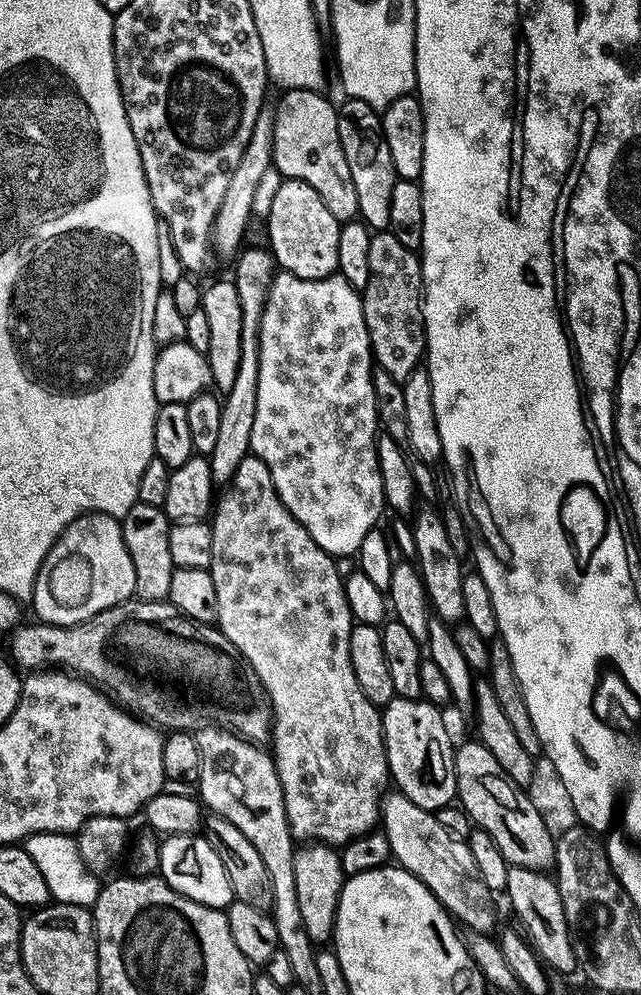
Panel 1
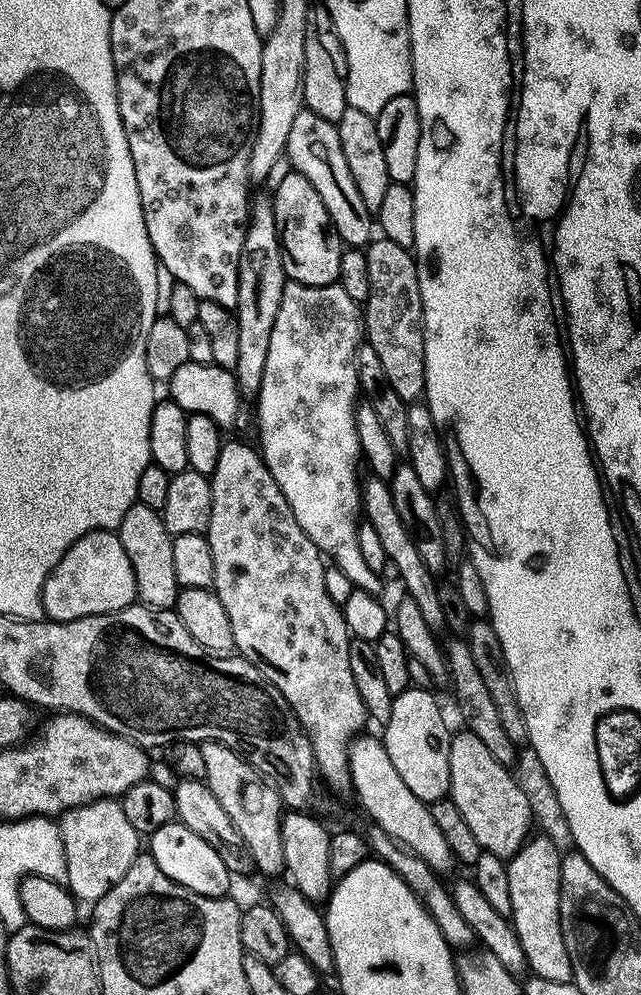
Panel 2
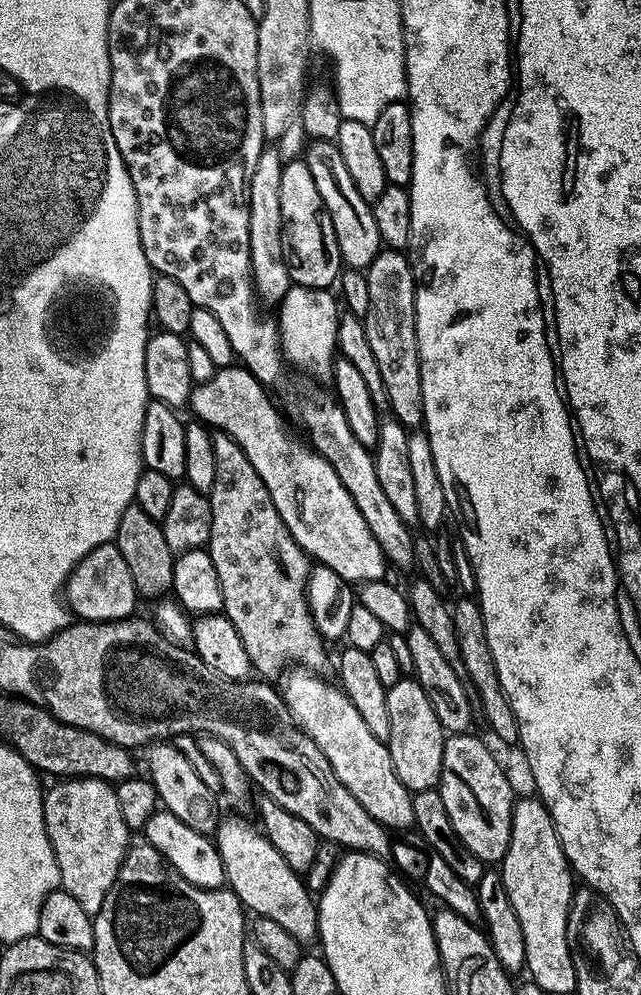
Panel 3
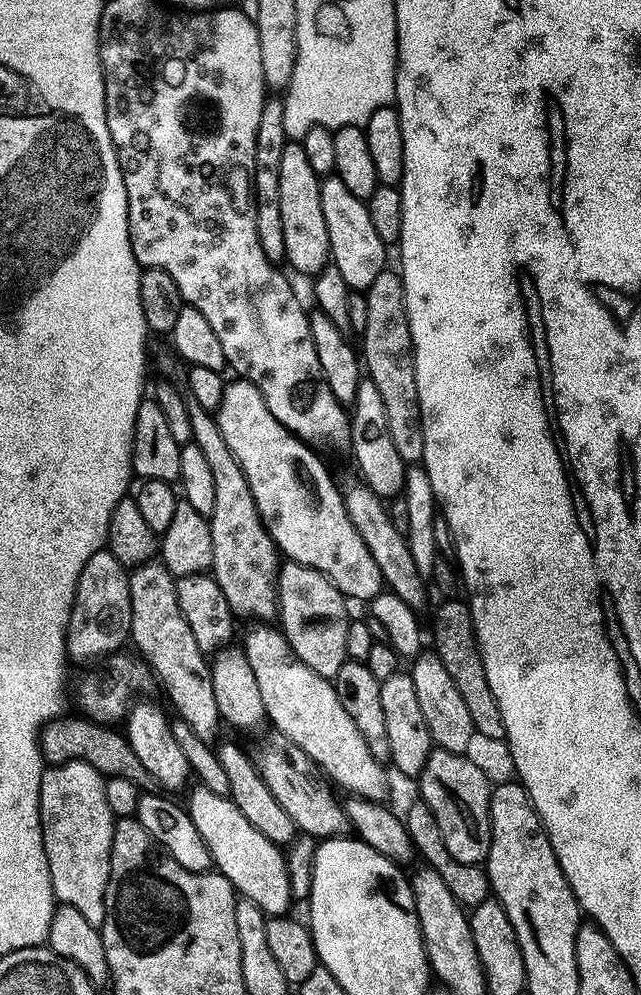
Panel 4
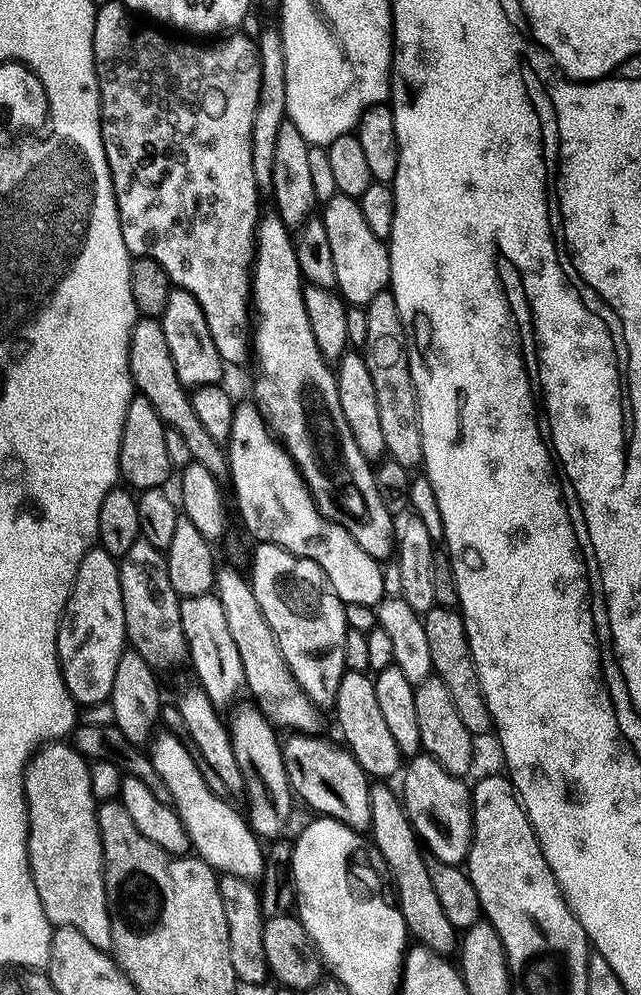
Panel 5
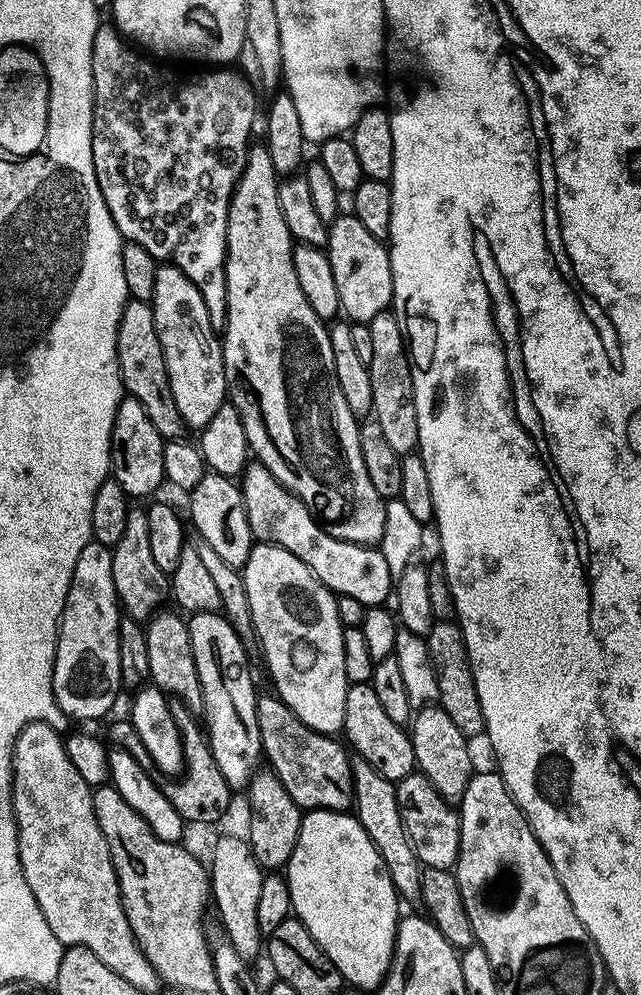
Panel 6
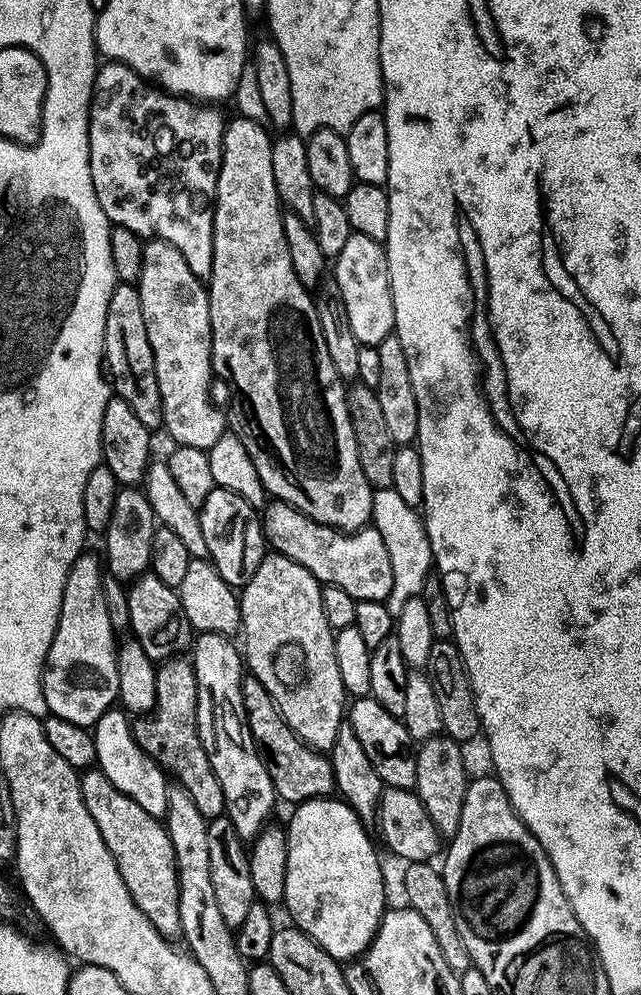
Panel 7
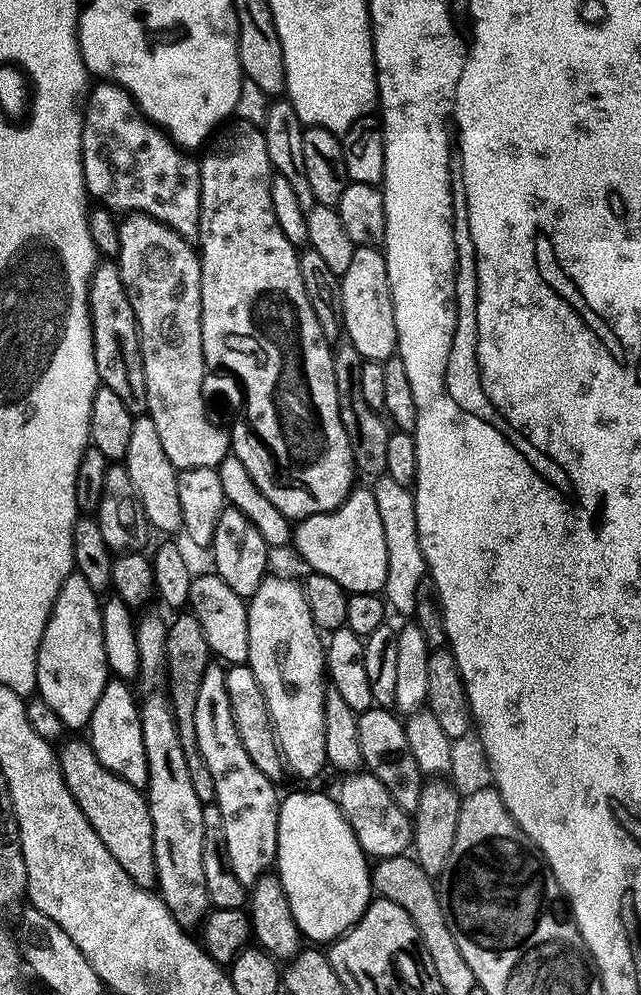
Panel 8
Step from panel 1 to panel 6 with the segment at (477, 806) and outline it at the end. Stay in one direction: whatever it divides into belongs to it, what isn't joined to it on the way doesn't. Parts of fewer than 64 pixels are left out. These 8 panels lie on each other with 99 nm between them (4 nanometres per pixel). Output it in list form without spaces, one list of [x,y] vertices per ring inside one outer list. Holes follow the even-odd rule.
[[[414,770],[396,784],[398,806],[412,849],[424,868],[455,869],[460,853],[460,814],[419,770]]]

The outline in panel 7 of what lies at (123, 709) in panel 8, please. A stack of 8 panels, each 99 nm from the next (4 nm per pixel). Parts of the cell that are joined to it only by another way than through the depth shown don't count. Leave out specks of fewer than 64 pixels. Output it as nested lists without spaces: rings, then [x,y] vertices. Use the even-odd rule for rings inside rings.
[[[113,706],[109,708],[102,718],[94,725],[94,735],[96,737],[96,764],[118,786],[122,794],[126,794],[146,814],[150,814],[154,819],[163,821],[168,815],[168,790],[169,781],[164,781],[165,769],[157,763],[157,759],[144,752],[133,736],[133,721],[127,711]]]

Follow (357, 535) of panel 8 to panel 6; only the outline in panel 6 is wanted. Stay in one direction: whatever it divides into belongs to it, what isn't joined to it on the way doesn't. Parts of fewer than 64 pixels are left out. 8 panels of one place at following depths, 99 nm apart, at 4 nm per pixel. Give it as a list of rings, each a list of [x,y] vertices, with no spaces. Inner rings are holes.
[[[252,462],[245,467],[242,491],[253,537],[261,544],[277,544],[290,550],[294,558],[302,558],[302,562],[306,562],[313,574],[337,597],[349,596],[365,606],[380,606],[387,596],[393,595],[394,579],[379,547],[351,544],[331,536],[312,511],[286,490],[266,466]]]

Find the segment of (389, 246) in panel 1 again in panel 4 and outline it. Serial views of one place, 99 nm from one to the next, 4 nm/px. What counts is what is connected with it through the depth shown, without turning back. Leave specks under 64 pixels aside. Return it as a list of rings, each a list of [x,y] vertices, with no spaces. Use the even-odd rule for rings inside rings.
[[[385,270],[374,278],[374,282],[364,292],[366,298],[366,330],[362,334],[362,364],[367,379],[378,386],[382,393],[382,403],[386,405],[386,418],[398,450],[405,465],[416,466],[424,458],[424,431],[418,402],[418,382],[414,366],[412,335],[406,314],[404,287],[399,271]]]

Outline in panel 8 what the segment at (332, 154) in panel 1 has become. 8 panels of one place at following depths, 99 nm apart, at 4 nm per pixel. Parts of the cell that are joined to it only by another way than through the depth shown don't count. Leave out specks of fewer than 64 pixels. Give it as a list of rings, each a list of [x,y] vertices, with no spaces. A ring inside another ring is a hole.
[[[357,246],[354,258],[350,258],[350,266],[346,266],[339,278],[347,343],[352,344],[365,360],[383,362],[397,355],[398,330],[394,322],[392,291],[388,285],[388,263],[383,251]]]

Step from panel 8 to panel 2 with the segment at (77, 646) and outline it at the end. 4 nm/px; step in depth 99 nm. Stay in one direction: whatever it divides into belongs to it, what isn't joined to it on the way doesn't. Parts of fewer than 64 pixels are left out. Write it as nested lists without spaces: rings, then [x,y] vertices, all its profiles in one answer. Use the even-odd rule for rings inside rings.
[[[115,531],[87,532],[78,538],[44,583],[44,616],[48,620],[77,620],[83,616],[121,612],[135,600],[134,570]]]

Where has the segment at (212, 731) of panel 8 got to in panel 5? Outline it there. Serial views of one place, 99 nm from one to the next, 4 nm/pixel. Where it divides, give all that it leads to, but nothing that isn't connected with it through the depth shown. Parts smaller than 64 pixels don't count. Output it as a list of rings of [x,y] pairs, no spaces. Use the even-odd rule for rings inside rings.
[[[212,592],[186,596],[181,599],[182,630],[188,643],[188,660],[196,671],[199,687],[217,708],[227,709],[227,704],[235,705],[245,691],[242,657],[238,655],[238,646],[230,634],[230,625],[226,623],[226,613],[222,611],[222,602]]]

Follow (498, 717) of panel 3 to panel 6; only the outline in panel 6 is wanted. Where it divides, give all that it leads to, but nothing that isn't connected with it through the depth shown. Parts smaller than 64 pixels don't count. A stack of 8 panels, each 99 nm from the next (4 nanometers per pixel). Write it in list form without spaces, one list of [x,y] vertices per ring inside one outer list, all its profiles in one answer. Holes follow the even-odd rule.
[[[436,620],[426,637],[430,662],[434,666],[434,678],[438,682],[438,694],[440,695],[438,707],[446,710],[467,737],[482,735],[486,732],[484,727],[484,715],[482,714],[482,702],[478,702],[478,690],[474,686],[474,674],[468,661],[468,651],[464,645],[464,635],[459,623],[451,620]]]

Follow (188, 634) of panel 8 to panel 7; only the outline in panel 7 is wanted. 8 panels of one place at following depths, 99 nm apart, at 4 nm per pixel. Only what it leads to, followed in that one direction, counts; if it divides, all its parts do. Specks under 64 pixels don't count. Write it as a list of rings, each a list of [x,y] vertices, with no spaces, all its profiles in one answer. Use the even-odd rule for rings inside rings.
[[[172,657],[156,669],[154,714],[144,714],[133,721],[133,736],[138,746],[167,771],[171,770],[181,787],[194,799],[205,819],[218,817],[224,809],[224,796],[214,777],[209,756],[197,734],[197,678],[192,663],[185,657]]]

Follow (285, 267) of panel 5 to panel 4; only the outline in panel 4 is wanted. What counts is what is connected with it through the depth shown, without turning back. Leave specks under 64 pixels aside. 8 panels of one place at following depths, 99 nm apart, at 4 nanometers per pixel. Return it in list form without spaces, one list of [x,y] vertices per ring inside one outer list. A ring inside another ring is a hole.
[[[357,482],[352,489],[344,492],[344,505],[350,514],[350,520],[362,534],[374,562],[378,562],[378,570],[387,591],[402,598],[406,606],[417,610],[423,609],[423,604],[428,600],[428,592],[424,589],[425,577],[421,576],[418,568],[414,566],[414,556],[410,554],[407,535],[399,532],[394,526],[385,501],[372,493],[367,484]]]

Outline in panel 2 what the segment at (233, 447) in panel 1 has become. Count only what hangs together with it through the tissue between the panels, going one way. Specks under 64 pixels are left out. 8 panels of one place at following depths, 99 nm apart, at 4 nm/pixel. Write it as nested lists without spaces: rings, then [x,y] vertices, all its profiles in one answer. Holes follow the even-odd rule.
[[[263,193],[257,197],[255,195],[250,202],[249,223],[245,229],[242,254],[239,255],[238,302],[234,309],[238,326],[238,362],[232,370],[245,399],[259,395],[266,355],[269,353],[270,332],[281,305],[282,290],[288,283],[272,197],[269,193]]]

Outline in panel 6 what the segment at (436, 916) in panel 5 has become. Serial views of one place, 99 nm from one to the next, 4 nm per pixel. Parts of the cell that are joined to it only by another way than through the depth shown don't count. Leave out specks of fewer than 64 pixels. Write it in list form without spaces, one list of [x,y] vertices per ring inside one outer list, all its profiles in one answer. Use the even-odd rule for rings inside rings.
[[[353,755],[352,761],[352,781],[354,782],[354,812],[358,817],[366,834],[372,839],[372,845],[382,854],[382,858],[388,867],[390,878],[394,882],[397,893],[405,901],[415,901],[420,894],[420,874],[422,865],[420,859],[416,857],[416,851],[412,849],[412,842],[408,838],[408,831],[404,828],[402,814],[398,806],[398,794],[396,784],[393,781],[382,778],[366,758]]]

